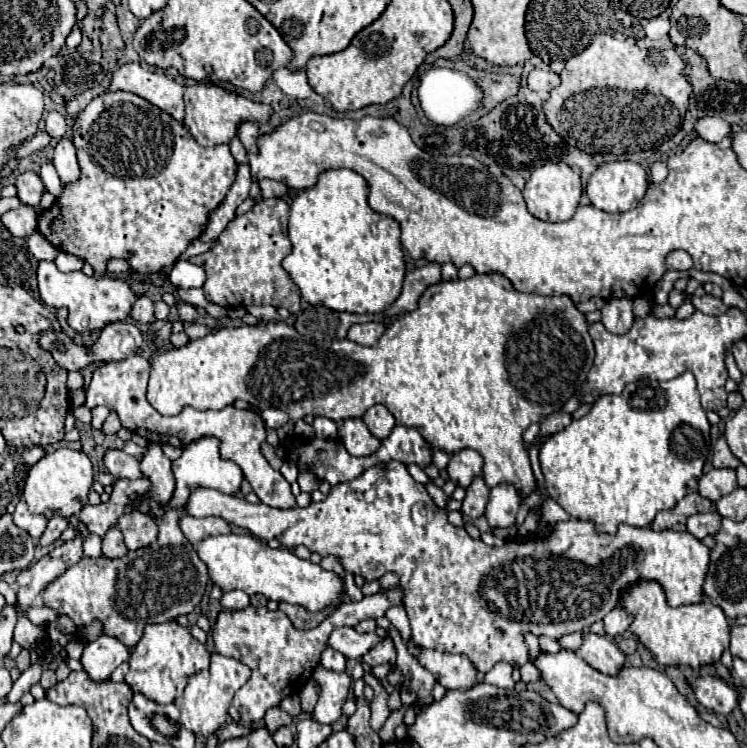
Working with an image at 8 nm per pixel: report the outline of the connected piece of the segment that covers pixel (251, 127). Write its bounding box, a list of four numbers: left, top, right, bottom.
[238,123,260,153]

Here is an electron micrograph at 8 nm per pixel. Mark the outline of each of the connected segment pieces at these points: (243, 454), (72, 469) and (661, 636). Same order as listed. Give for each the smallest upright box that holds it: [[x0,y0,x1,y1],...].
[[84,355,296,509],[24,447,94,517],[620,579,730,669]]

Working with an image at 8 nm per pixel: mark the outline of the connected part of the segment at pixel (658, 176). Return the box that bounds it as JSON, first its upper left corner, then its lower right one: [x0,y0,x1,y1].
[650,161,668,183]

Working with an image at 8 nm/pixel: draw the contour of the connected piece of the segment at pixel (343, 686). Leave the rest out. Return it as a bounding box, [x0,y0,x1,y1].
[312,665,352,725]

